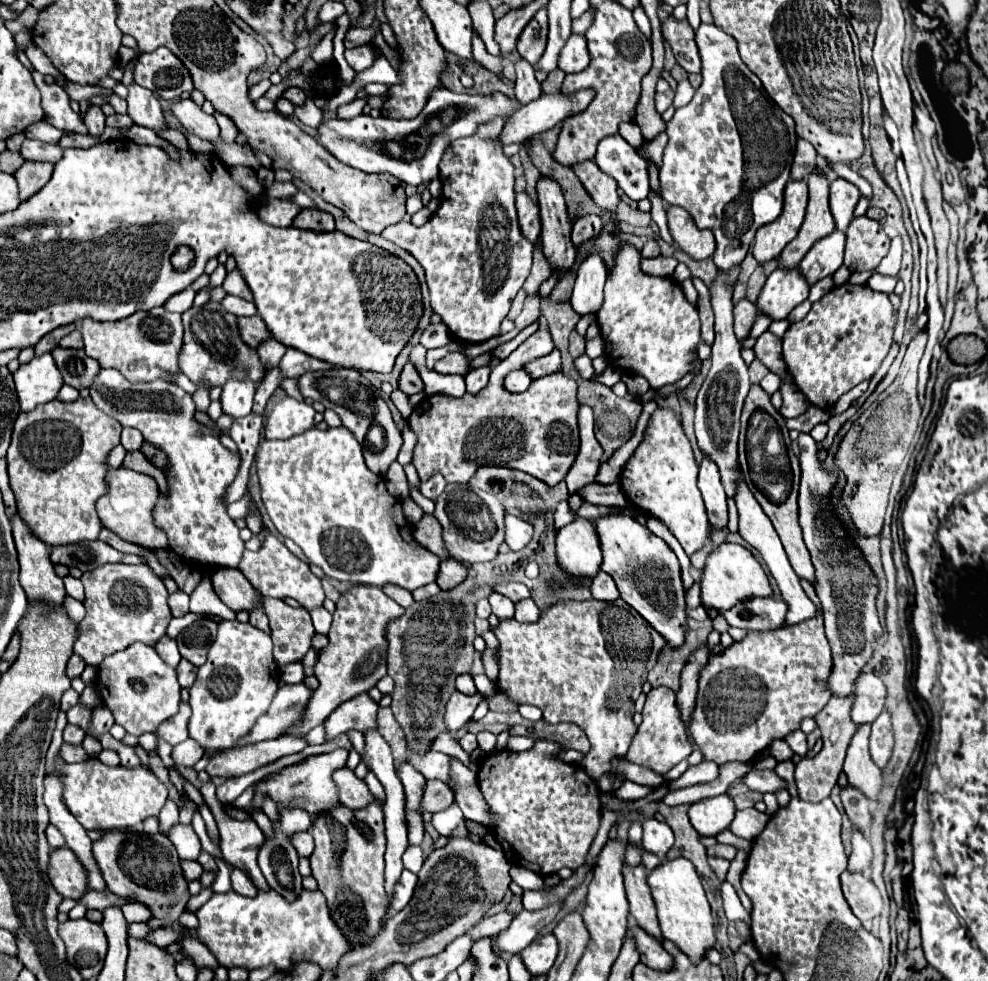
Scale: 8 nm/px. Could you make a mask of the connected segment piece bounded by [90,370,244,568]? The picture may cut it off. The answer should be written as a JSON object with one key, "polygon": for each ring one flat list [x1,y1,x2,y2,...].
{"polygon":[[100,370,90,386,90,398,102,412,116,418,122,426,140,430,144,442,166,454,162,472,168,480,168,488,158,490,152,518,156,528,168,536,168,550,180,556,184,564,190,560,206,566,236,568,244,552,244,542,226,512,224,494,238,474,240,456,220,442,222,430,228,430,234,420,222,416,214,426,200,424,192,418,196,412,192,396,180,386,164,380,130,382,118,370]]}

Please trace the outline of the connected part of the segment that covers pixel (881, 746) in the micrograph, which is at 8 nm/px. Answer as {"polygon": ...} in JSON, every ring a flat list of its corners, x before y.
{"polygon":[[884,710,882,716,878,716,878,720,872,724,872,734,870,734,870,754,880,768,886,768,892,756,892,746,894,746,894,730,890,714]]}

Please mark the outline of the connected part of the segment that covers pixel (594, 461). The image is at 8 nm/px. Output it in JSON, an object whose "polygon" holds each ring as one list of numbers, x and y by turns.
{"polygon":[[580,406,578,426,580,426,580,452,570,472,564,478,568,486,568,494,574,494,580,488,594,482,600,468,600,456,602,456,602,446,594,438,594,416,590,408]]}

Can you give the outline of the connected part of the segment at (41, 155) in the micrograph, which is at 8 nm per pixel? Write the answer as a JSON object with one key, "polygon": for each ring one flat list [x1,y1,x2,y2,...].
{"polygon":[[24,140,20,154,24,160,38,160,38,162,52,162,56,164,62,158,62,148,56,144,44,144,38,140]]}

